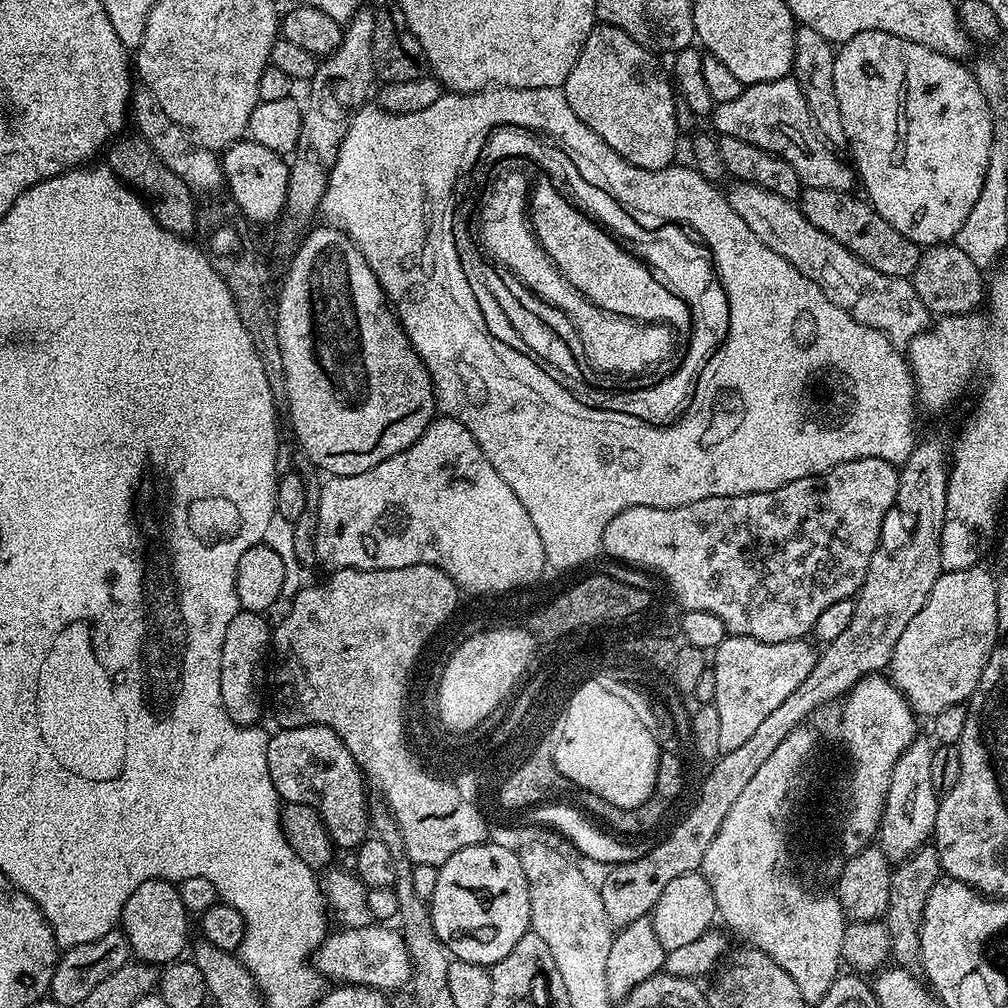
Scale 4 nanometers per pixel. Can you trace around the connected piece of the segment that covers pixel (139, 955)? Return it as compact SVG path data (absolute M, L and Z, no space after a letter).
M170 880L142 882L142 886L138 886L138 890L134 890L134 894L130 894L130 898L126 898L126 906L120 915L120 924L124 936L128 940L131 955L137 961L144 961L144 963L153 966L170 964L185 955L190 944L190 939L188 940L188 920L190 920L190 913L186 910L186 906L182 906L179 887Z

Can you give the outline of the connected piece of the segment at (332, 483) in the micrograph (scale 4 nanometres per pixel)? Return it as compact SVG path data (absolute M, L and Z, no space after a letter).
M441 415L432 421L432 425L420 435L406 450L386 458L386 462L378 462L370 470L362 470L362 474L349 476L334 476L323 481L321 490L321 505L318 511L318 528L316 538L316 555L319 563L332 564L333 569L338 568L401 568L415 564L429 564L430 566L448 568L452 576L456 576L456 583L463 584L468 589L486 590L488 588L510 588L514 592L522 590L527 584L532 584L546 569L544 547L542 538L538 538L538 530L534 530L534 522L530 522L530 514L526 514L526 506L518 502L518 497L506 482L502 482L502 474L490 466L490 458L482 454L482 446L474 442L474 434L462 426L462 422L451 420L450 417Z

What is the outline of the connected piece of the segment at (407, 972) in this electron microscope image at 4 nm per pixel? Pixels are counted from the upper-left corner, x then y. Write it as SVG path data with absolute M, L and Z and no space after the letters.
M371 922L364 928L341 927L325 936L314 953L314 967L321 976L340 984L361 984L367 988L400 988L412 978L411 954L395 927Z

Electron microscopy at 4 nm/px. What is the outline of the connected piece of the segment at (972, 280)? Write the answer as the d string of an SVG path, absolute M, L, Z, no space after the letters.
M949 242L925 247L921 251L918 266L912 271L910 279L914 290L918 290L918 298L922 298L929 313L943 318L966 316L981 307L986 296L986 280L985 277L983 280L980 274L982 268L975 265L969 255L962 254L962 250L958 250L954 242Z

